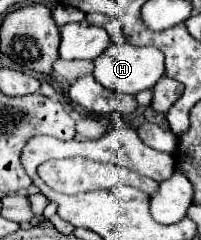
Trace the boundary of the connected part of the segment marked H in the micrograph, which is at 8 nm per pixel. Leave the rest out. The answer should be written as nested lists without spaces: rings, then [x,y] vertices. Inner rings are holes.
[[[111,44],[97,60],[93,60],[95,80],[119,94],[137,94],[149,90],[163,76],[163,54],[151,46],[131,46],[131,44]]]

